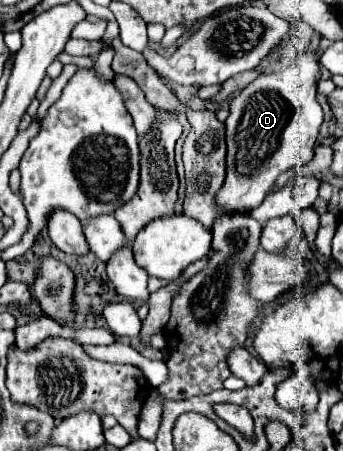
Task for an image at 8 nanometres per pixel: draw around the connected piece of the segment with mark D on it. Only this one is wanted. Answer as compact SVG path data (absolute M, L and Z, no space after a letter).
M302 54L296 64L282 72L270 72L250 82L230 100L226 124L226 180L216 192L216 206L222 214L240 214L256 208L272 190L276 178L314 158L314 148L324 122L324 112L316 102L320 62Z

